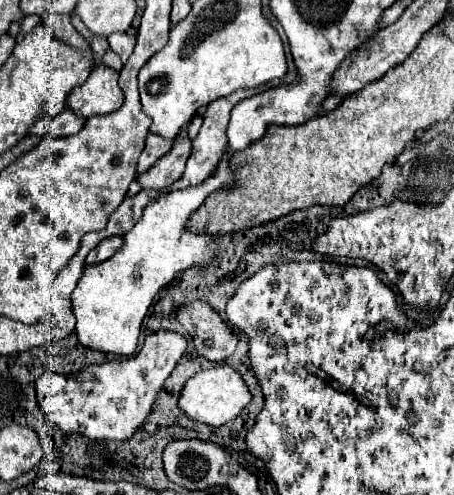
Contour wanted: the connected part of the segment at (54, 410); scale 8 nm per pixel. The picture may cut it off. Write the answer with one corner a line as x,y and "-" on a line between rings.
158,330
148,334
140,352
130,358
90,364
76,374
44,372
36,382
39,407
62,432
76,432
90,440
128,440
146,422
164,380
184,352
182,334

